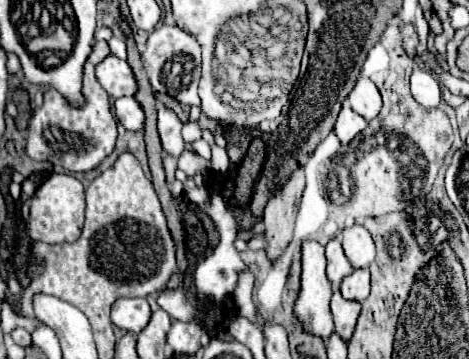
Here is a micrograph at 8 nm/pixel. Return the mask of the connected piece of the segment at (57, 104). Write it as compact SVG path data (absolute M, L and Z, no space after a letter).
M105 40L95 42L93 52L85 64L85 96L89 104L85 108L69 108L61 96L57 96L55 88L45 90L43 106L33 112L29 120L29 136L27 136L27 156L33 160L47 160L55 166L63 166L69 172L87 172L99 166L115 148L117 140L117 120L113 118L109 94L95 78L95 66L103 62L111 54L109 44Z

